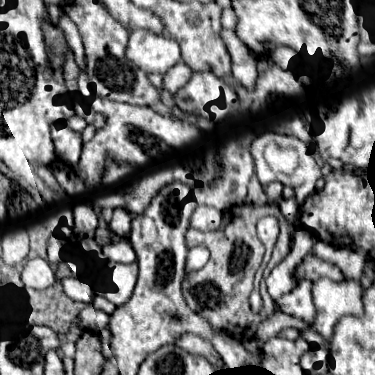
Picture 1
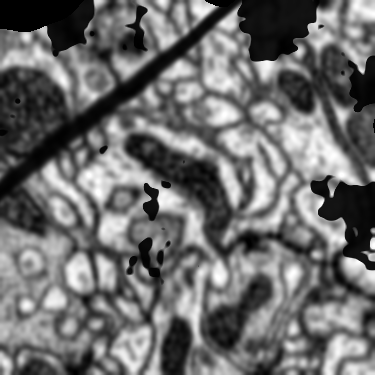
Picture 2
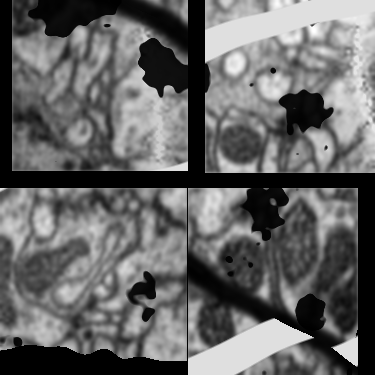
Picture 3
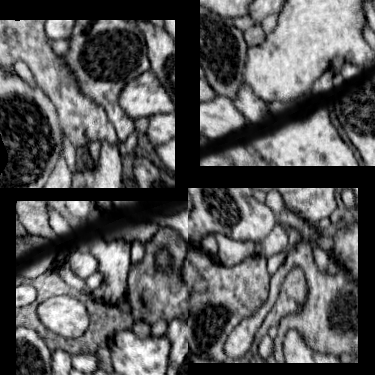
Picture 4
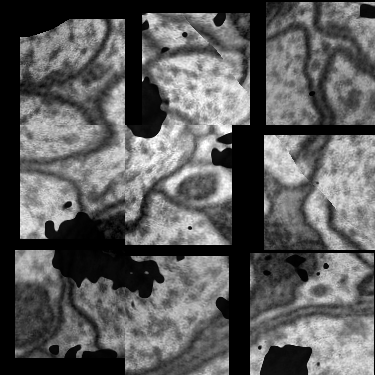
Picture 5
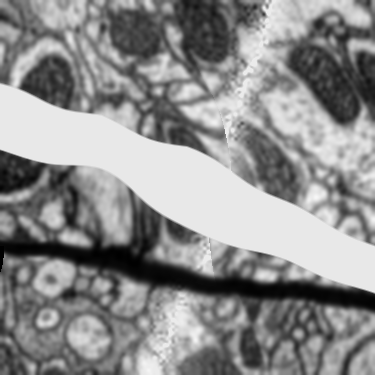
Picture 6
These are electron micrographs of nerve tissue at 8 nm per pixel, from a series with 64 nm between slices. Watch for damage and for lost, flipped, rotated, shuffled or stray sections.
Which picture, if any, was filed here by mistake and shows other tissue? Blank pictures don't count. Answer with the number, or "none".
5

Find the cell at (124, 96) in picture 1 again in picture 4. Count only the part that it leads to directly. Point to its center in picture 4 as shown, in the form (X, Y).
(108, 56)

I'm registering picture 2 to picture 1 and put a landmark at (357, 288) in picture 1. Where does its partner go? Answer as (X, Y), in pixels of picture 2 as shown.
(373, 338)

